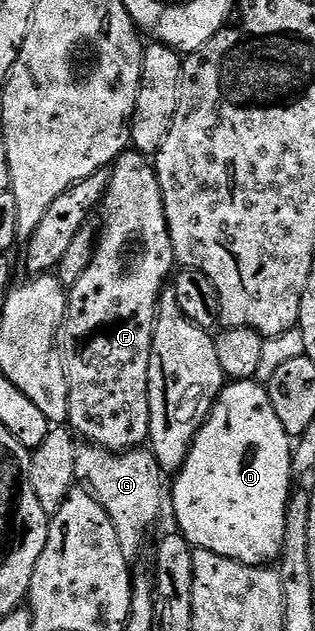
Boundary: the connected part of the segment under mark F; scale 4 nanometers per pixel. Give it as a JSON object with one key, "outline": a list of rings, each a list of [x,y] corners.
{"outline":[[[134,152],[120,154],[110,167],[107,191],[103,194],[98,213],[103,217],[103,231],[98,231],[91,263],[80,278],[70,283],[58,345],[67,385],[66,425],[87,441],[84,443],[103,452],[122,454],[142,447],[148,441],[147,373],[155,335],[155,316],[159,312],[159,297],[165,293],[166,286],[163,285],[166,282],[168,285],[177,266],[154,165]]]}

